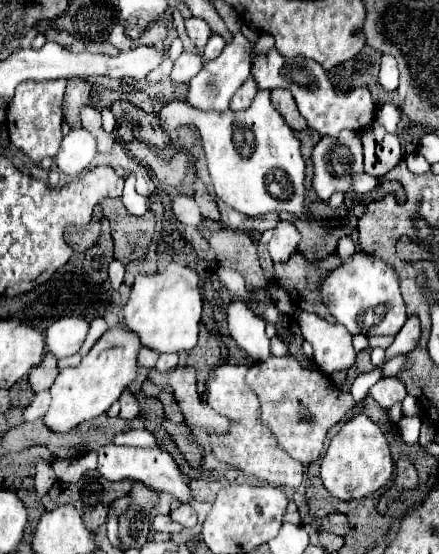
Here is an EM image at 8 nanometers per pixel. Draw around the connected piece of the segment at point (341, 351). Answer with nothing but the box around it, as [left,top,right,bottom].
[298,312,356,374]

